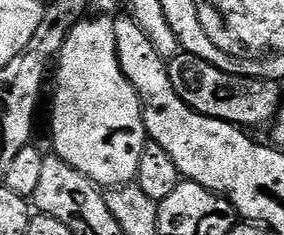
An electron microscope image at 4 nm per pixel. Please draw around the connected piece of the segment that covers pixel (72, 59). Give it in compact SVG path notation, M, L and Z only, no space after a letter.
M83 19L71 30L67 42L63 42L60 56L55 60L57 93L53 96L52 151L102 190L119 188L136 181L139 162L147 143L141 100L120 69L118 37L119 32L113 29L111 21Z

